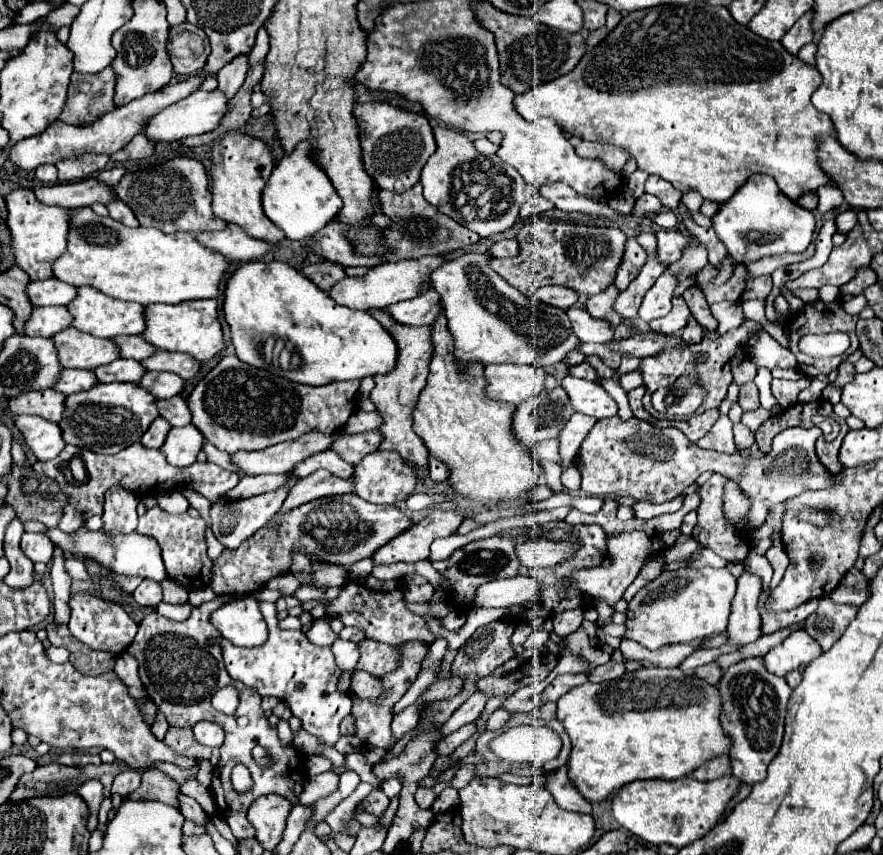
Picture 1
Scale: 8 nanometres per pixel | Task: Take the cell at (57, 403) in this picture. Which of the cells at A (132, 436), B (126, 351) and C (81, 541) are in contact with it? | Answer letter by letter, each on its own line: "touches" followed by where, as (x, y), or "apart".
A: touches (64, 408)
B: apart
C: apart

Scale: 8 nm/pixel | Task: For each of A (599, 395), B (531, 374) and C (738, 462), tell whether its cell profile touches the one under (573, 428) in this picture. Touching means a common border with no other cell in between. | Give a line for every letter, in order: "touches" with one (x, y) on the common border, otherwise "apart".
A: touches (587, 415)
B: apart
C: touches (582, 441)

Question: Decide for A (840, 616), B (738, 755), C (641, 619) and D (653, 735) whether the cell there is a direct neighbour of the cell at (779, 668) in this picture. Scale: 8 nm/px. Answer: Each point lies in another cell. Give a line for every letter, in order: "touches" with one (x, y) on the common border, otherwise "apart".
A: touches (814, 638)
B: touches (769, 670)
C: apart
D: apart

